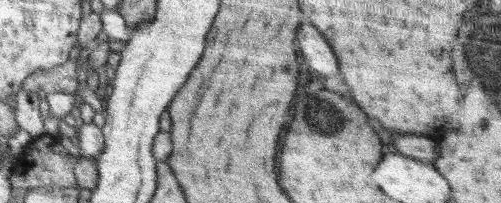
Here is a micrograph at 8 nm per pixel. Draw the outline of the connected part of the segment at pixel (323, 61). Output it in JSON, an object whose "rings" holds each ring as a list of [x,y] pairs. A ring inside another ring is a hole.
{"rings":[[[300,25],[296,31],[296,39],[298,39],[298,49],[302,51],[306,63],[314,71],[322,75],[338,73],[336,55],[326,43],[326,39],[318,33],[318,29],[314,29],[312,25]]]}

